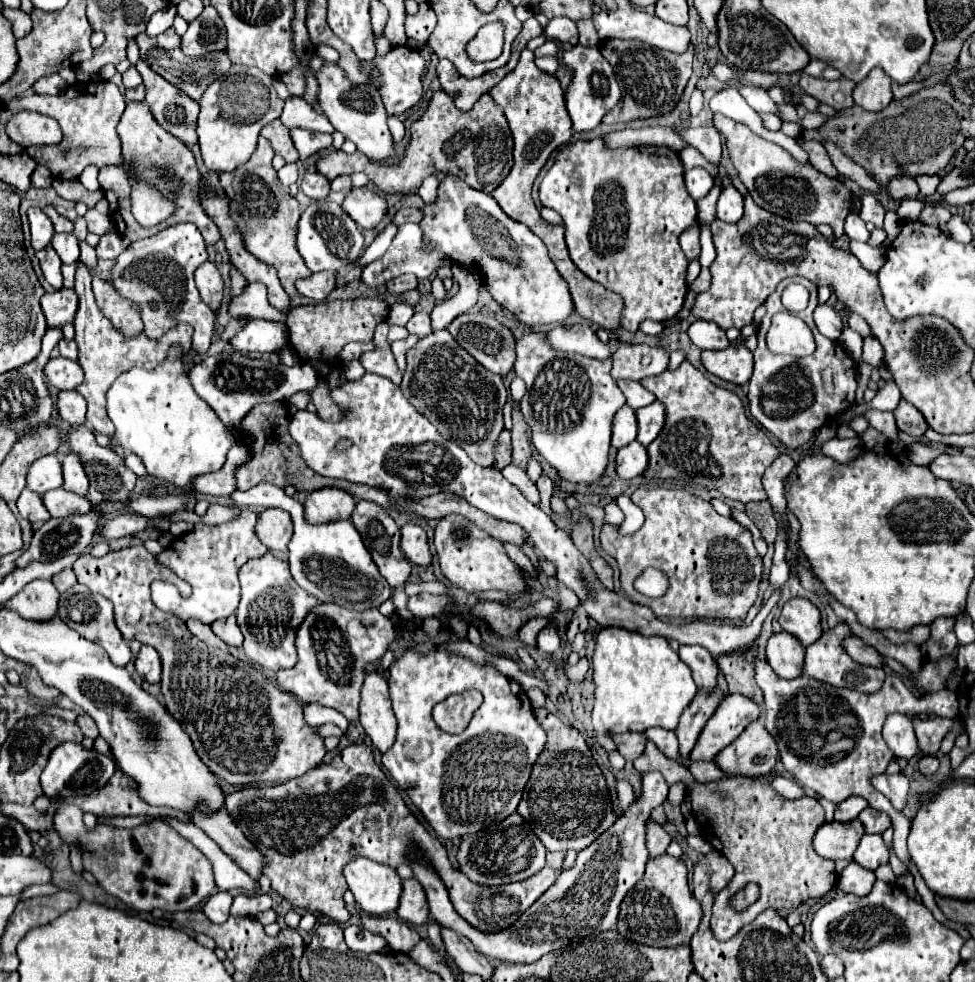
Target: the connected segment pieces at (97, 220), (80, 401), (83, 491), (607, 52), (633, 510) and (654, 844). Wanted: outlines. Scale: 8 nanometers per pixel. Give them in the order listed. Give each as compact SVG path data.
M93 208L93 210L87 210L87 214L85 214L85 222L87 222L89 232L97 234L99 238L105 236L107 232L113 232L113 224L111 224L109 216L99 214L95 208Z
M61 392L59 398L57 398L57 408L59 408L61 418L65 422L69 422L71 426L85 424L87 404L85 404L85 398L81 398L81 394L77 394L77 392Z
M71 452L63 458L63 476L65 476L65 484L63 484L65 490L87 496L89 478L87 478L85 468L81 464L81 458L77 458L77 454Z
M605 40L599 44L599 48L605 60L613 64L613 72L617 74L617 82L623 94L619 106L607 114L605 122L613 124L613 122L645 120L645 118L669 114L677 106L691 78L693 46L689 46L685 54L673 54L669 50L657 50L637 40Z
M621 494L621 496L617 498L617 504L619 504L619 508L623 510L623 514L625 516L623 523L619 526L620 534L633 534L639 530L645 520L641 508L639 508L639 506L635 506L635 504L631 502L631 498L629 498L629 496L625 496L625 494Z
M649 820L647 824L647 848L651 852L651 856L659 856L665 852L665 848L669 846L671 836L653 820Z

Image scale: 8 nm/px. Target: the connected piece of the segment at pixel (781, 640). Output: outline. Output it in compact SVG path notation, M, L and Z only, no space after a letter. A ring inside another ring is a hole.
M789 632L773 634L767 640L767 662L781 678L797 678L803 674L805 646Z

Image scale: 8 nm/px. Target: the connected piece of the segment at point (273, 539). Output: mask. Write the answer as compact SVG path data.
M267 508L259 514L255 532L257 532L257 538L269 550L287 552L287 544L289 544L289 538L293 534L293 522L285 510Z

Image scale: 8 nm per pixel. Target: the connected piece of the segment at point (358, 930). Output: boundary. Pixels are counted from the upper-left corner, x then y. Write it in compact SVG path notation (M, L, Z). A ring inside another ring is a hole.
M351 924L351 926L345 928L345 942L351 950L365 952L365 954L381 952L387 946L387 942L381 936L369 932L369 930L365 930L363 926L357 926L357 924Z

